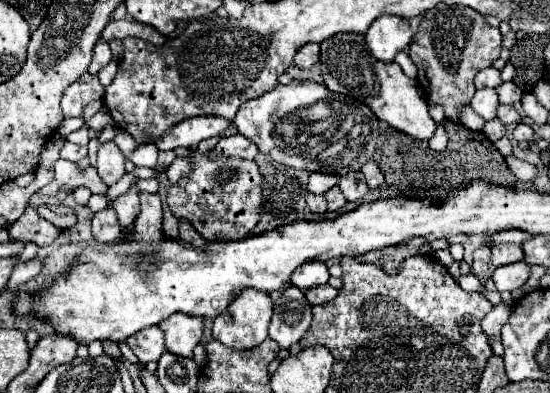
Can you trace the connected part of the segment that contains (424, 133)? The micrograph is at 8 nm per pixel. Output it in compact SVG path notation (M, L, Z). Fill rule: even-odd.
M334 34L332 38L326 38L320 48L320 66L328 90L362 100L372 106L380 120L416 140L430 140L434 136L436 122L428 112L426 98L418 82L408 78L394 62L376 62L376 58L368 54L362 34Z

